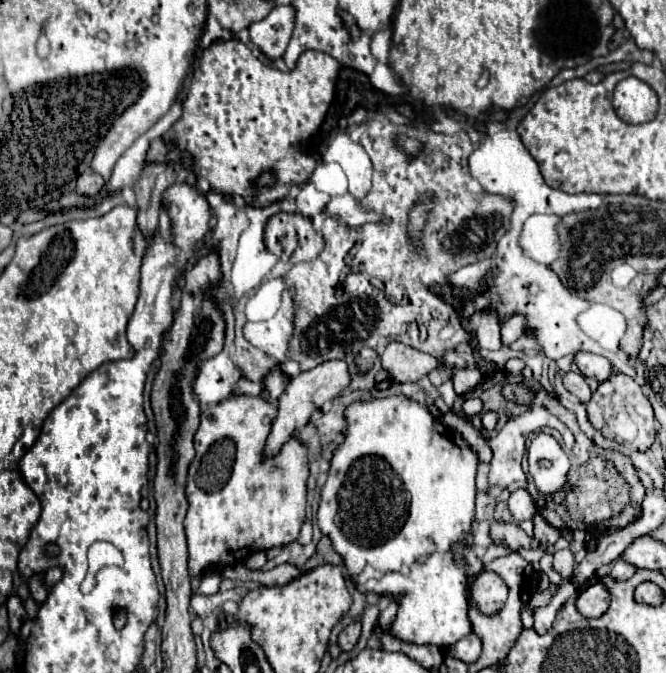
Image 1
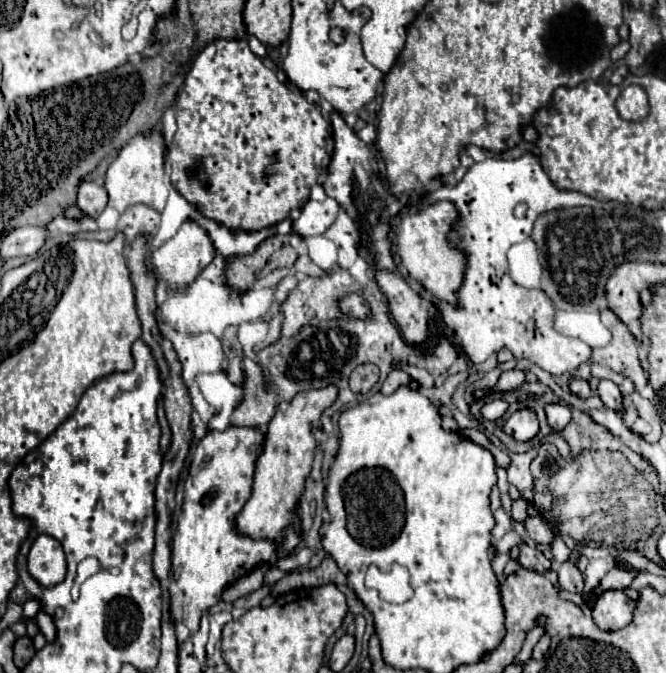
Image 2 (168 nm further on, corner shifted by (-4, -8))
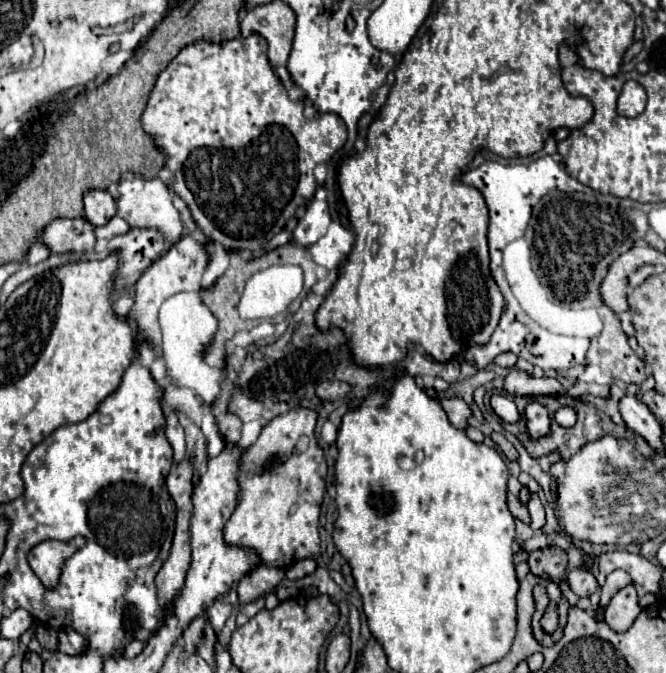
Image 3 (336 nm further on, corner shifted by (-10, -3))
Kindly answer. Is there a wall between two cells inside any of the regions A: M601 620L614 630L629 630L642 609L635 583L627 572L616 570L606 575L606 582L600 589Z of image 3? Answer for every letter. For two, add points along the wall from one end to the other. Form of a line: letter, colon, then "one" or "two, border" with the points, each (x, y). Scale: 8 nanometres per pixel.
A: two, border (632, 583), (622, 587), (609, 600), (607, 606), (601, 610)

